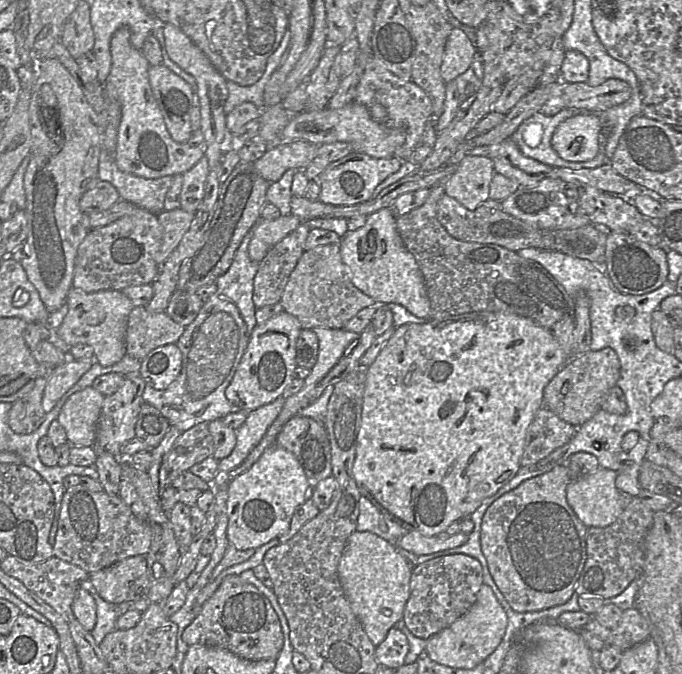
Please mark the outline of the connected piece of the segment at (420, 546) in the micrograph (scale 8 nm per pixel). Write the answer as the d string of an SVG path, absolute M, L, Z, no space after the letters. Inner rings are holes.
M408 531L398 540L396 546L420 556L461 546L467 542L468 536L458 532L447 539L440 539L437 536L424 536L417 531Z

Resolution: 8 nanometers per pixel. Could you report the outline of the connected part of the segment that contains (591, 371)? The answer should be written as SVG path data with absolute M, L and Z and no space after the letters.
M611 348L589 351L570 359L548 383L543 393L543 407L552 411L563 421L580 427L590 420L602 407L609 391L620 378L620 362Z

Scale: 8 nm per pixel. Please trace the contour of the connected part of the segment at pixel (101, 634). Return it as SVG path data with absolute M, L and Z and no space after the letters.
M89 580L81 582L80 589L85 589L92 594L96 601L97 621L91 634L95 641L100 645L103 639L116 629L117 619L128 611L131 602L109 603L103 600L96 592Z

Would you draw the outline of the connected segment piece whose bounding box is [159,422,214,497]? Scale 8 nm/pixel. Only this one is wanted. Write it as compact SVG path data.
M199 423L182 432L173 443L159 469L160 497L161 492L171 486L172 481L182 472L212 456L214 443L208 423Z

